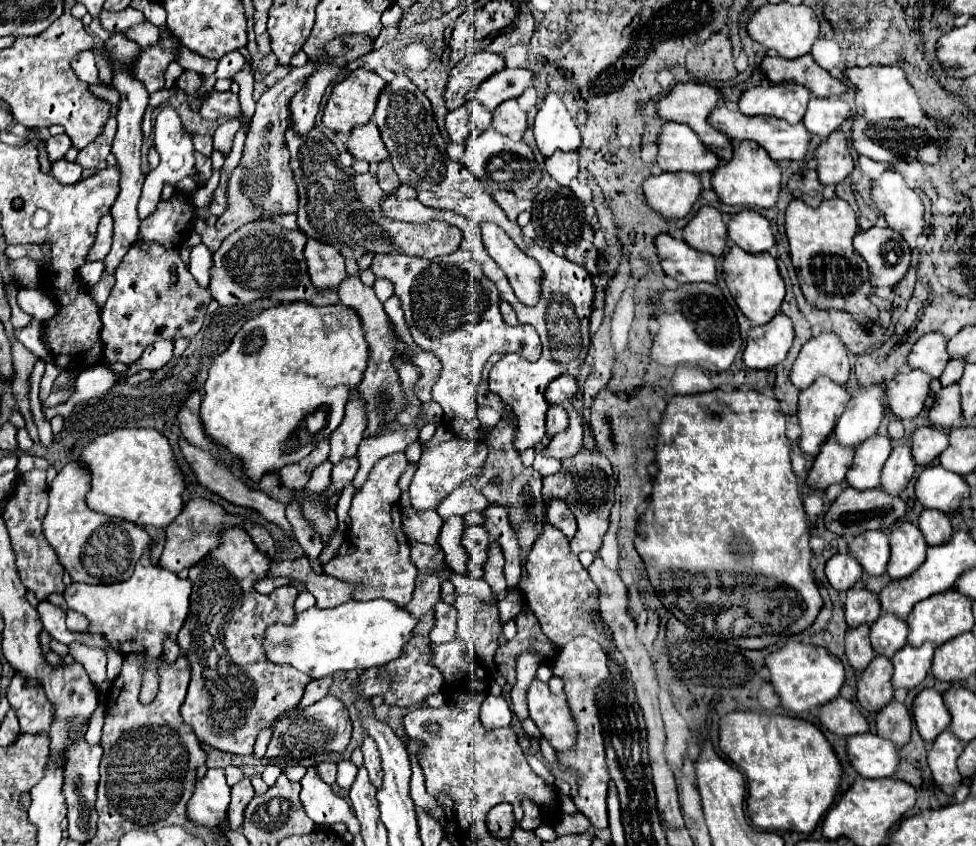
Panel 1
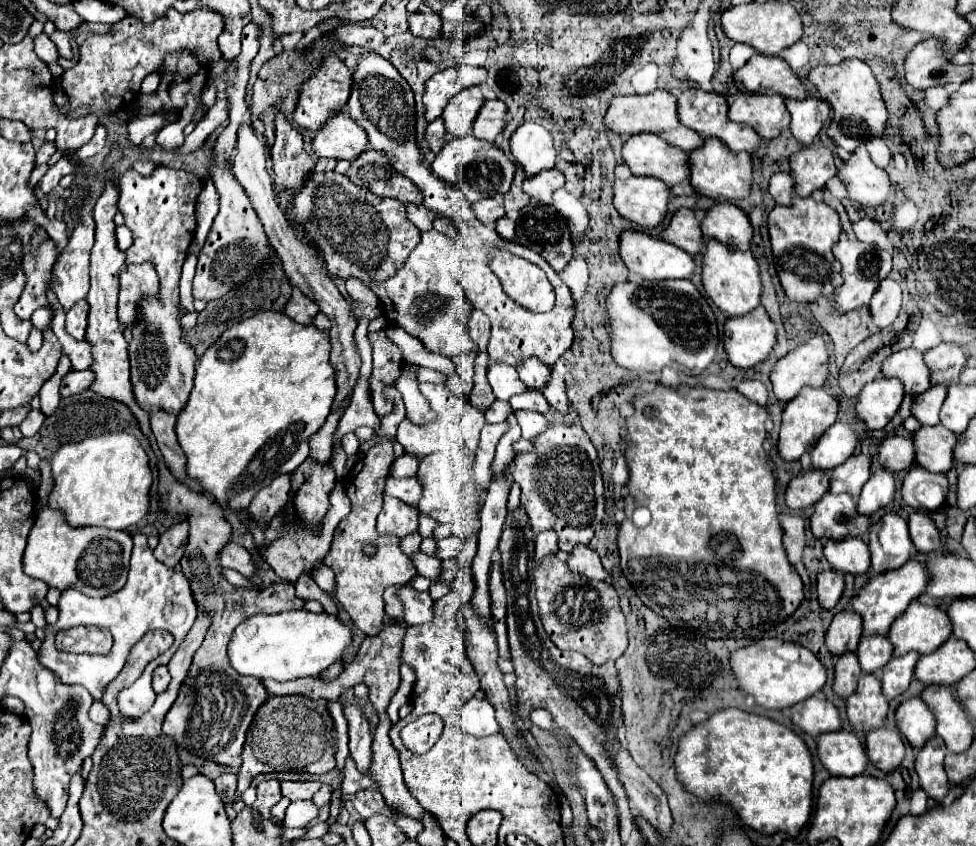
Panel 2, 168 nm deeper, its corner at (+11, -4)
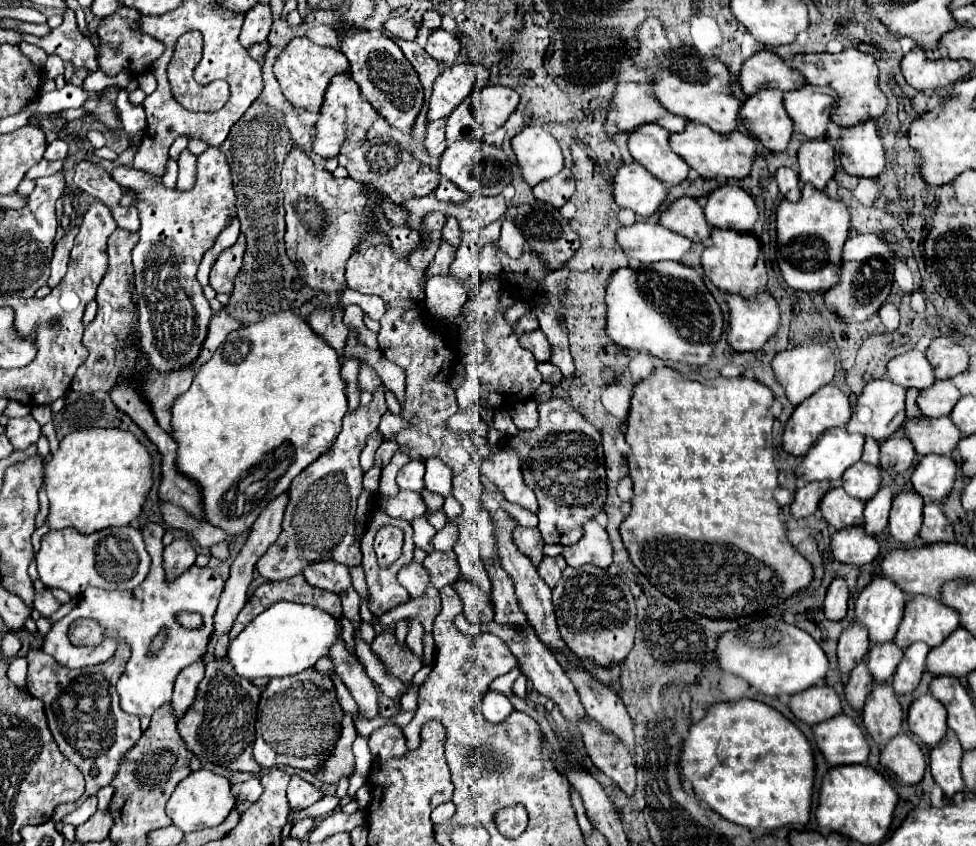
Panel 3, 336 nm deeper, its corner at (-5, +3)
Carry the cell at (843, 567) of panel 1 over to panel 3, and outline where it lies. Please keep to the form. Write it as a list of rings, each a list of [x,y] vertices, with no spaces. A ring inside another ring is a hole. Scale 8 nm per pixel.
[[[834,578],[830,588],[828,588],[828,594],[824,598],[826,618],[842,620],[846,616],[846,610],[848,610],[848,596],[850,596],[848,582],[844,578]]]

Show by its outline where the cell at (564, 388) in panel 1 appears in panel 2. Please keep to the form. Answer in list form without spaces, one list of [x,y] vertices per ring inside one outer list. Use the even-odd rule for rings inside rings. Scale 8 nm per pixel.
[[[524,359],[524,363],[520,363],[516,371],[520,379],[528,385],[528,389],[542,389],[550,375],[550,367],[540,363],[540,359]]]

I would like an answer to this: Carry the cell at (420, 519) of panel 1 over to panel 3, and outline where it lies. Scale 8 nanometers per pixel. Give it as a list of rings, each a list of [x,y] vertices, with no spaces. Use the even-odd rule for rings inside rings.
[[[400,490],[396,498],[386,500],[384,510],[388,510],[394,518],[402,518],[402,520],[412,522],[414,518],[420,518],[426,514],[426,504],[418,492]]]

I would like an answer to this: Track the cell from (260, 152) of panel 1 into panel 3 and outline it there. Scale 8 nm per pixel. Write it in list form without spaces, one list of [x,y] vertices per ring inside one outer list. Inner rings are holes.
[[[390,18],[388,22],[384,22],[384,30],[390,32],[396,38],[404,38],[404,40],[414,40],[416,38],[416,28],[414,22],[408,22],[404,18]]]

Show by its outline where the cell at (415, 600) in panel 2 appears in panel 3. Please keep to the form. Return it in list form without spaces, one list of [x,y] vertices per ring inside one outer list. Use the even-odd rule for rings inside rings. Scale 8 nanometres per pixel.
[[[408,564],[398,574],[398,582],[407,590],[411,598],[424,596],[424,590],[430,584],[430,572],[422,564]]]

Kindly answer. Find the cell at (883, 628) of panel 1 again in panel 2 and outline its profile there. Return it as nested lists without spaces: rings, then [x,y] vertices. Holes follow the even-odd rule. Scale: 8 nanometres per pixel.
[[[872,635],[872,637],[862,637],[860,645],[856,649],[860,667],[864,673],[880,673],[880,669],[884,667],[884,663],[888,663],[888,659],[892,657],[892,643],[888,643],[886,637],[880,635]]]

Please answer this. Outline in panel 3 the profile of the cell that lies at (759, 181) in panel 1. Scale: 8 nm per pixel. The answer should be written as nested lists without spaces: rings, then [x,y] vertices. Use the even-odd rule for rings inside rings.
[[[688,122],[688,128],[680,134],[672,134],[672,150],[682,156],[690,168],[698,170],[698,174],[706,180],[726,178],[726,180],[742,180],[750,174],[758,142],[744,132],[734,132],[732,136],[724,136],[714,132],[712,128],[696,122]]]

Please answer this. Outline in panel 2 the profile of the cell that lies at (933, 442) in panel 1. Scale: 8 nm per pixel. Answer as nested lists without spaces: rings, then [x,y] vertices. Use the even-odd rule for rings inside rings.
[[[886,437],[876,455],[886,471],[904,471],[914,465],[914,443],[906,437]]]

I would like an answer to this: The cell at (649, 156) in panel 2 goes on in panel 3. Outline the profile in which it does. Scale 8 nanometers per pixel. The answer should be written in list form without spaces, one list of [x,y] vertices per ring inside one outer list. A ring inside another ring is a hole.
[[[644,124],[628,138],[630,154],[656,178],[676,186],[688,178],[688,164],[670,148],[670,132],[658,124]]]

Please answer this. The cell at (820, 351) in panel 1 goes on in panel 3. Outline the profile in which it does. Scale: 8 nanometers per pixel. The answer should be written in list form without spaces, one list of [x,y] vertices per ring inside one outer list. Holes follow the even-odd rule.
[[[810,342],[810,344],[804,344],[804,346],[796,346],[796,348],[778,352],[772,360],[772,368],[776,372],[778,382],[784,386],[788,400],[794,406],[798,406],[802,400],[812,396],[818,388],[832,382],[834,372],[836,372],[836,358],[834,358],[834,352],[830,350],[828,344]]]

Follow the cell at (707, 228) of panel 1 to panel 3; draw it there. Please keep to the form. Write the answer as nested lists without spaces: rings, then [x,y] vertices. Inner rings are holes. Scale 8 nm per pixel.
[[[678,198],[666,212],[662,212],[660,224],[692,242],[708,242],[712,232],[702,206],[694,198]]]

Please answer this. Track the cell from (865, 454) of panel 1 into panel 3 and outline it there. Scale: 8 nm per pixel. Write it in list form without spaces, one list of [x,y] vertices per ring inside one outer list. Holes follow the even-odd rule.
[[[862,460],[856,462],[844,472],[842,488],[854,498],[870,500],[880,488],[880,468],[866,464]]]

